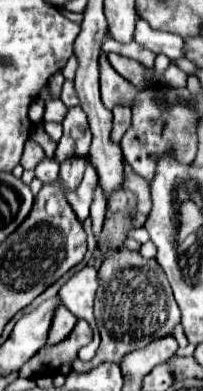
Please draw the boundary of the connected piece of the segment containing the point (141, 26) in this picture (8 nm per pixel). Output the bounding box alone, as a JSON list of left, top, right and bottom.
[135,18,185,60]

